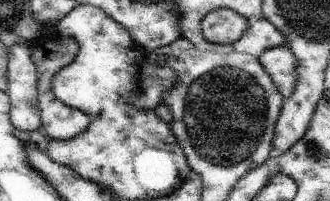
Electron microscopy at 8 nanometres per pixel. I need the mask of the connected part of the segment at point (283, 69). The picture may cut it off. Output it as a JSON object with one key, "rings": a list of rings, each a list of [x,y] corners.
{"rings":[[[278,46],[278,48],[266,50],[259,60],[260,64],[264,66],[264,70],[272,77],[276,90],[282,94],[284,100],[288,100],[292,96],[296,80],[298,80],[296,56],[289,48]]]}

